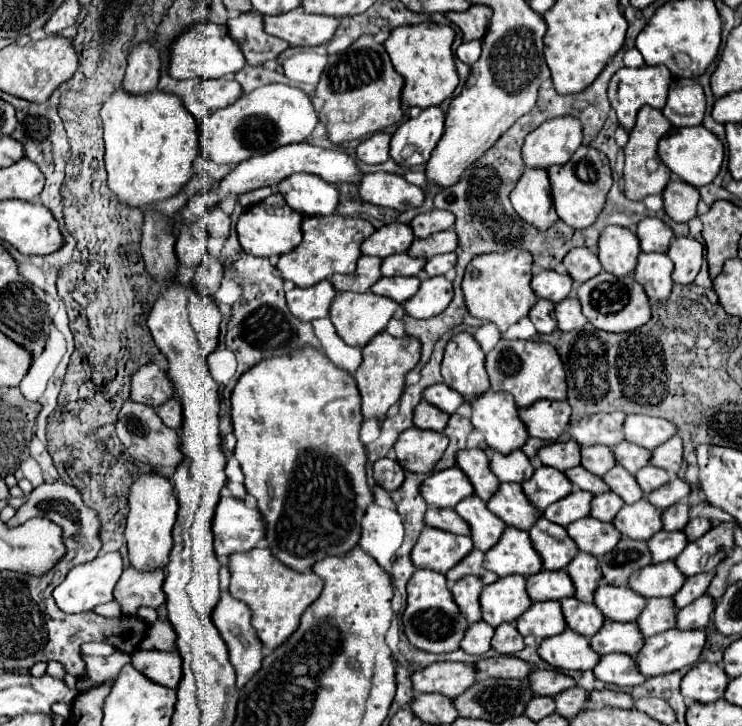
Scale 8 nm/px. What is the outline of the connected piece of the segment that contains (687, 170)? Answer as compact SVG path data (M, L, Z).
M705 126L681 128L681 130L673 128L673 132L669 132L659 142L659 158L683 182L687 182L687 184L691 184L695 188L701 188L701 186L711 184L713 178L719 174L721 164L723 164L723 158L725 158L725 148L717 140L717 136L713 132L709 132Z

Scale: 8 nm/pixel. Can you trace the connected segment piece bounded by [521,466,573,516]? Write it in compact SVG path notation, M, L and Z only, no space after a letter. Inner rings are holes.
M539 466L535 474L521 486L523 486L527 500L531 500L531 504L539 510L539 516L543 516L549 504L561 500L573 490L573 484L567 480L565 474L547 466Z

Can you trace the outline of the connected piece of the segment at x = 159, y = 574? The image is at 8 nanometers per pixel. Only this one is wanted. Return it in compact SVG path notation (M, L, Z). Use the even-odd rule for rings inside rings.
M129 566L115 586L115 600L121 602L123 614L137 614L139 606L159 608L165 604L165 572L161 568L145 572Z

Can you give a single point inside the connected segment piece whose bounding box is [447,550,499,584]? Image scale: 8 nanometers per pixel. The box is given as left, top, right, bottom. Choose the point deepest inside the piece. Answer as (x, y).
(473, 566)

